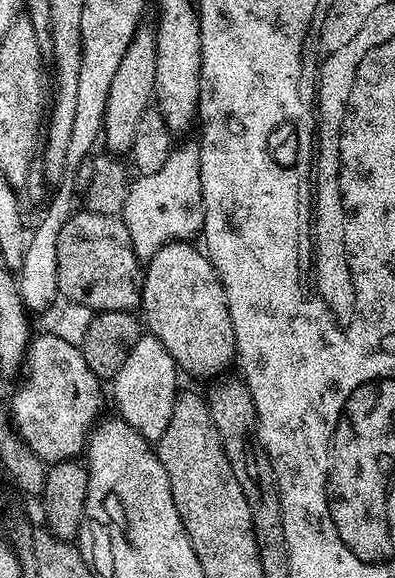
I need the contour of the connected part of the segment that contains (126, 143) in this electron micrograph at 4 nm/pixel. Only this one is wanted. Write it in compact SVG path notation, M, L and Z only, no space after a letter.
M141 26L131 38L131 44L123 56L123 62L111 81L110 93L107 94L103 129L103 144L113 154L132 153L135 142L135 129L143 119L143 114L154 103L155 97L155 46L157 34L152 27Z

